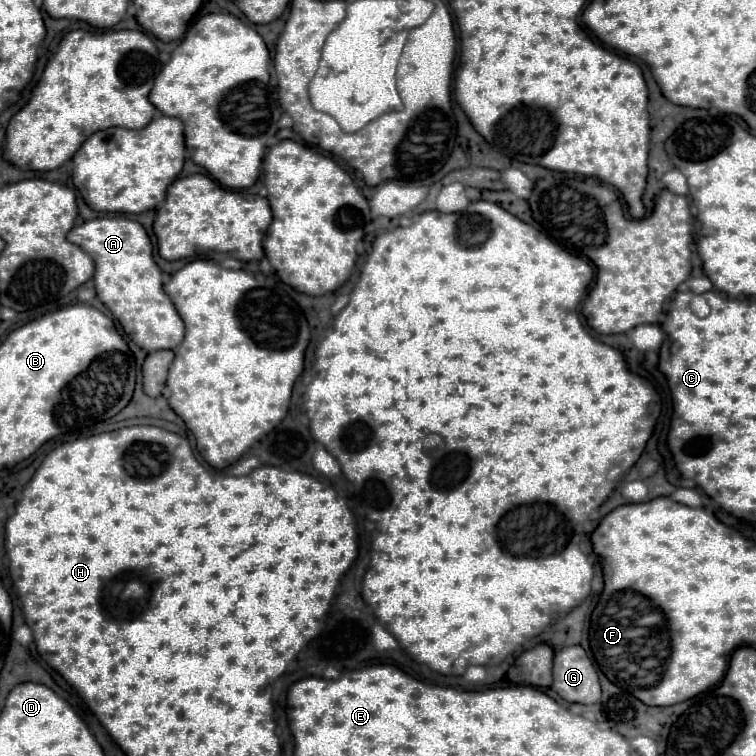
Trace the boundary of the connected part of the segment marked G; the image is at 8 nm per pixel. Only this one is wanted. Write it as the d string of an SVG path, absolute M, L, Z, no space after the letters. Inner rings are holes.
M581 645L555 653L553 691L571 703L597 703L601 697L599 675Z

